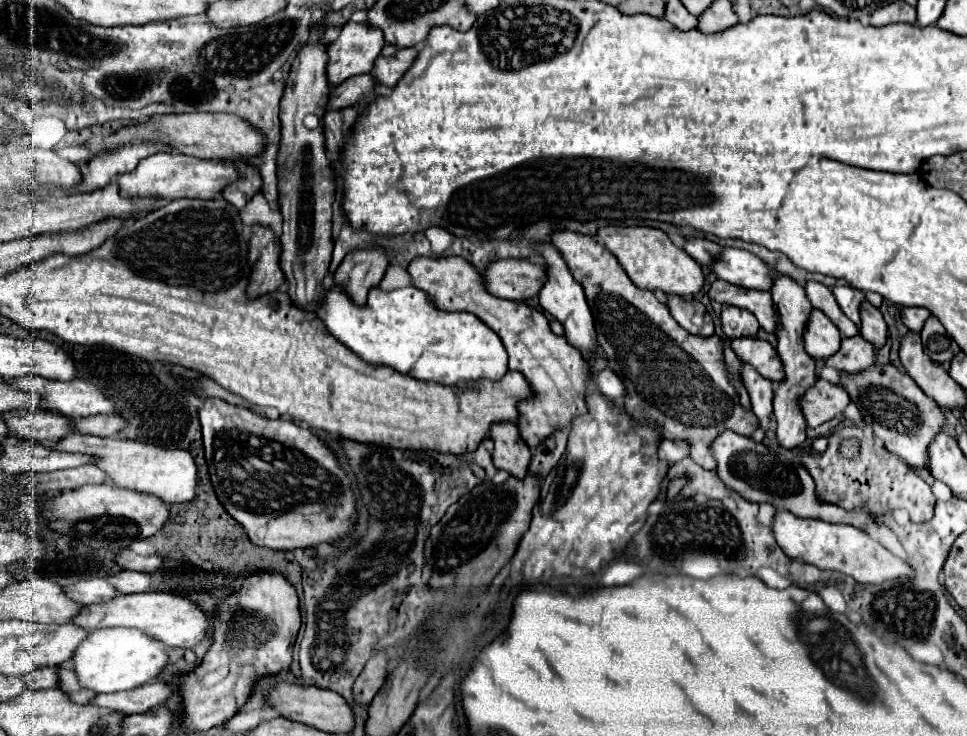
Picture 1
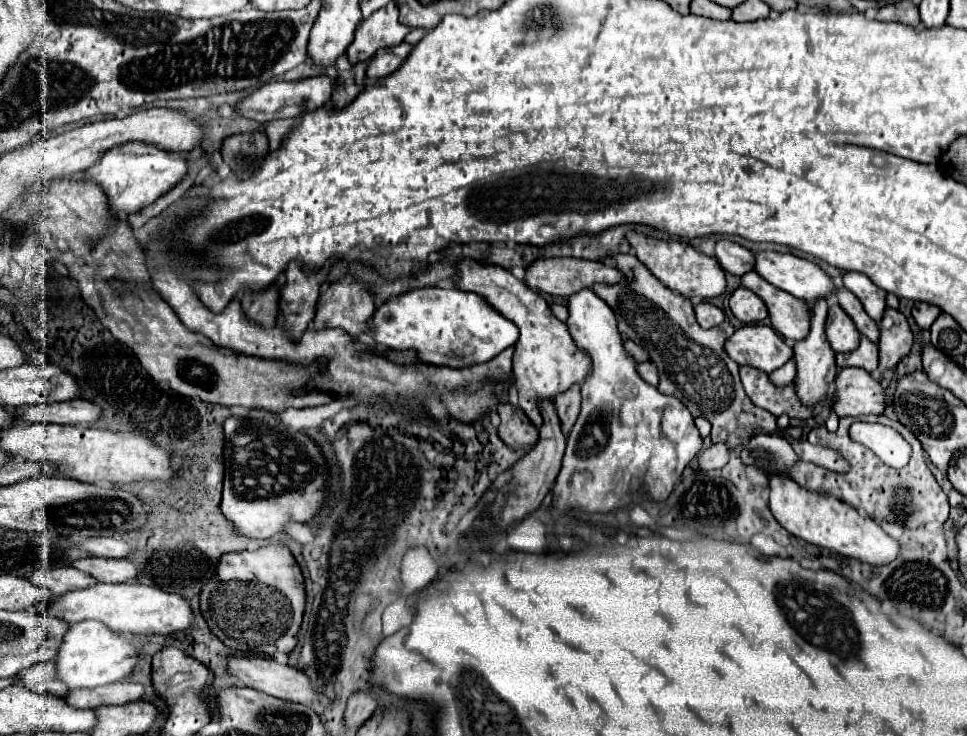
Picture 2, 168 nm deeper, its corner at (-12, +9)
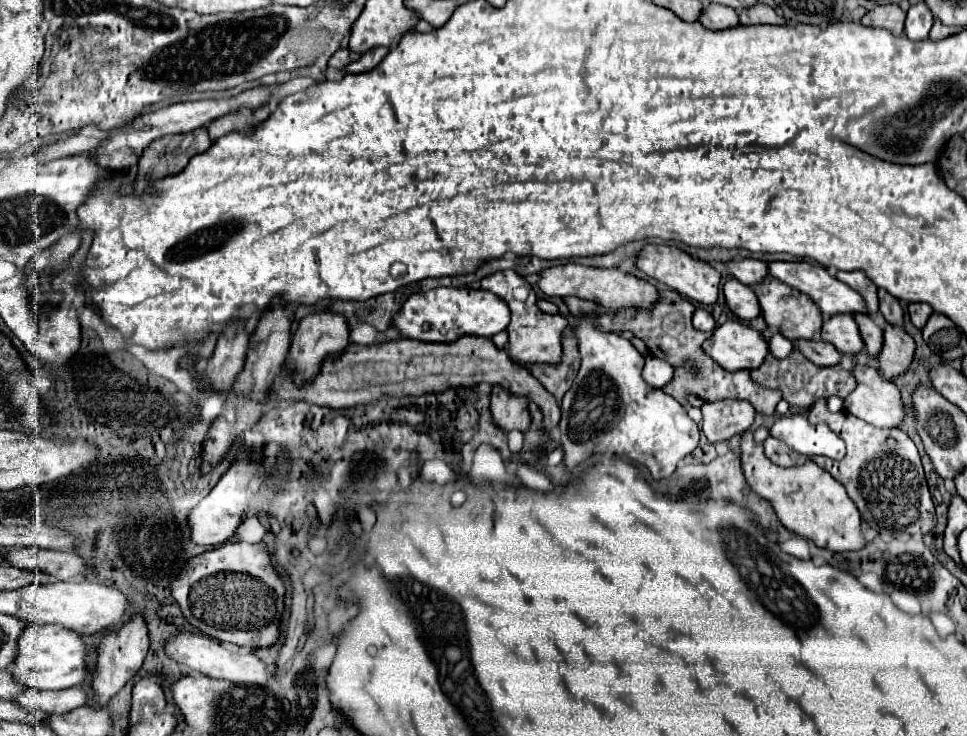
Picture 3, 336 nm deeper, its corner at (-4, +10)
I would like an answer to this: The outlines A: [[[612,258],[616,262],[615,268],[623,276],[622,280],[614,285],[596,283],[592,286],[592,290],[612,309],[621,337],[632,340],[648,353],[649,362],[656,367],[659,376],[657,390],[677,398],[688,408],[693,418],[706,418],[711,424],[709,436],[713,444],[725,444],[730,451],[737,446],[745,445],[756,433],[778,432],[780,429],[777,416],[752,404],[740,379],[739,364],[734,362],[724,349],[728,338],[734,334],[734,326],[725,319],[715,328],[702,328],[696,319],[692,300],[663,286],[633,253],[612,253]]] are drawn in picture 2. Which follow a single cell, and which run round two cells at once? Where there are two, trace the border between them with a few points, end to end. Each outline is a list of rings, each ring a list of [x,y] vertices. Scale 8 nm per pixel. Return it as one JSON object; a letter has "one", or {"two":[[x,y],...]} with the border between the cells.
{"A":"one"}

